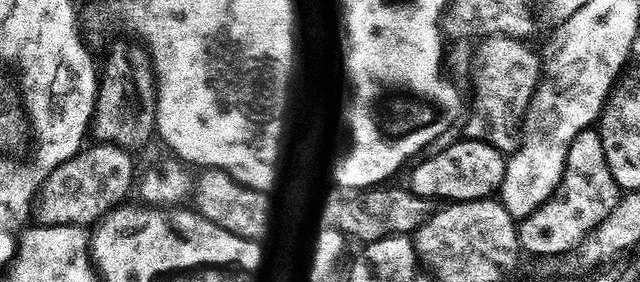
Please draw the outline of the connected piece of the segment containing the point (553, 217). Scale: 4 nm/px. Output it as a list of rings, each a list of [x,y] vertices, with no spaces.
[[[607,163],[585,168],[577,175],[569,175],[563,181],[558,195],[543,201],[537,212],[519,221],[520,246],[525,253],[533,252],[536,258],[571,253],[589,234],[593,233],[605,218],[615,210],[622,196],[616,185],[613,169]]]

